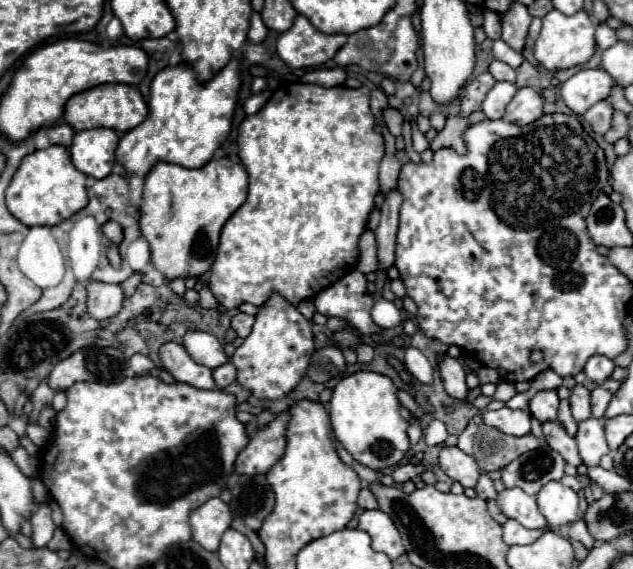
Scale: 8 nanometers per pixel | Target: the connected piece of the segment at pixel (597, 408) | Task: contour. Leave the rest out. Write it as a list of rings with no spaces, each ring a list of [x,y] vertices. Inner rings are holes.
[[[596,386],[596,388],[590,392],[592,416],[594,416],[594,418],[604,418],[604,412],[606,412],[606,406],[608,406],[610,398],[612,398],[612,394],[610,394],[606,388],[600,388],[600,386]]]

